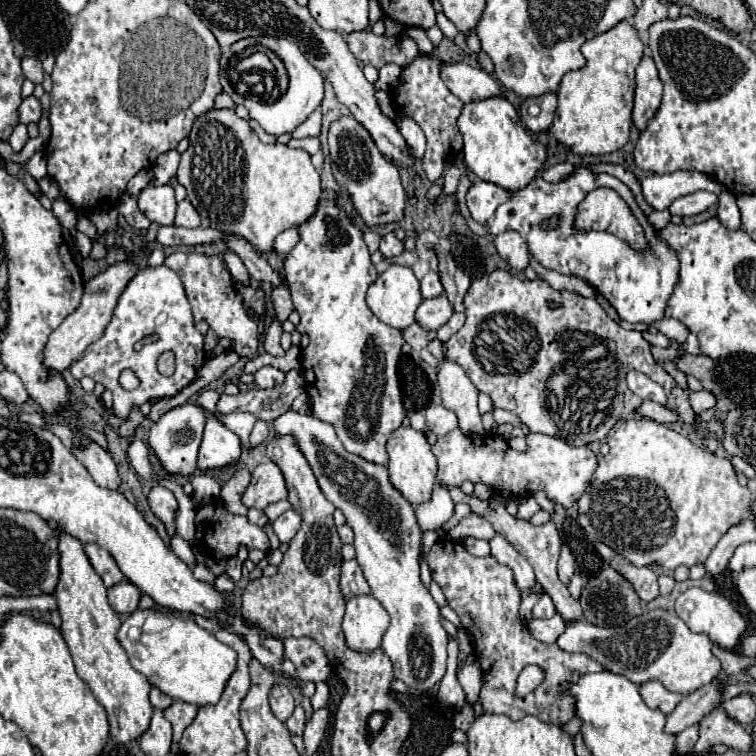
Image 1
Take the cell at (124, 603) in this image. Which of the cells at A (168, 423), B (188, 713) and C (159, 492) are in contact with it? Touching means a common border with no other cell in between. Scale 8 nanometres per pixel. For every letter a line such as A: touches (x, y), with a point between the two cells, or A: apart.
A: apart
B: apart
C: apart

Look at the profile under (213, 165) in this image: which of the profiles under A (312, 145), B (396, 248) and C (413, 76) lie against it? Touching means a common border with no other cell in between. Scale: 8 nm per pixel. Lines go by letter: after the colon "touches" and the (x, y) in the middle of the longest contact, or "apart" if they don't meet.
A: touches (298, 148)
B: apart
C: apart

